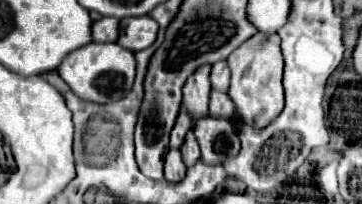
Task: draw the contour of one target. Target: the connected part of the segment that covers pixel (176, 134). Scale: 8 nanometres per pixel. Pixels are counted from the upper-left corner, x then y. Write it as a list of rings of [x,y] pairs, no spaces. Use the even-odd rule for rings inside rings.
[[[181,105],[181,111],[179,111],[177,121],[175,121],[175,127],[171,131],[171,147],[175,147],[175,149],[181,147],[187,131],[189,131],[189,127],[191,127],[191,117],[189,117],[187,109]]]

